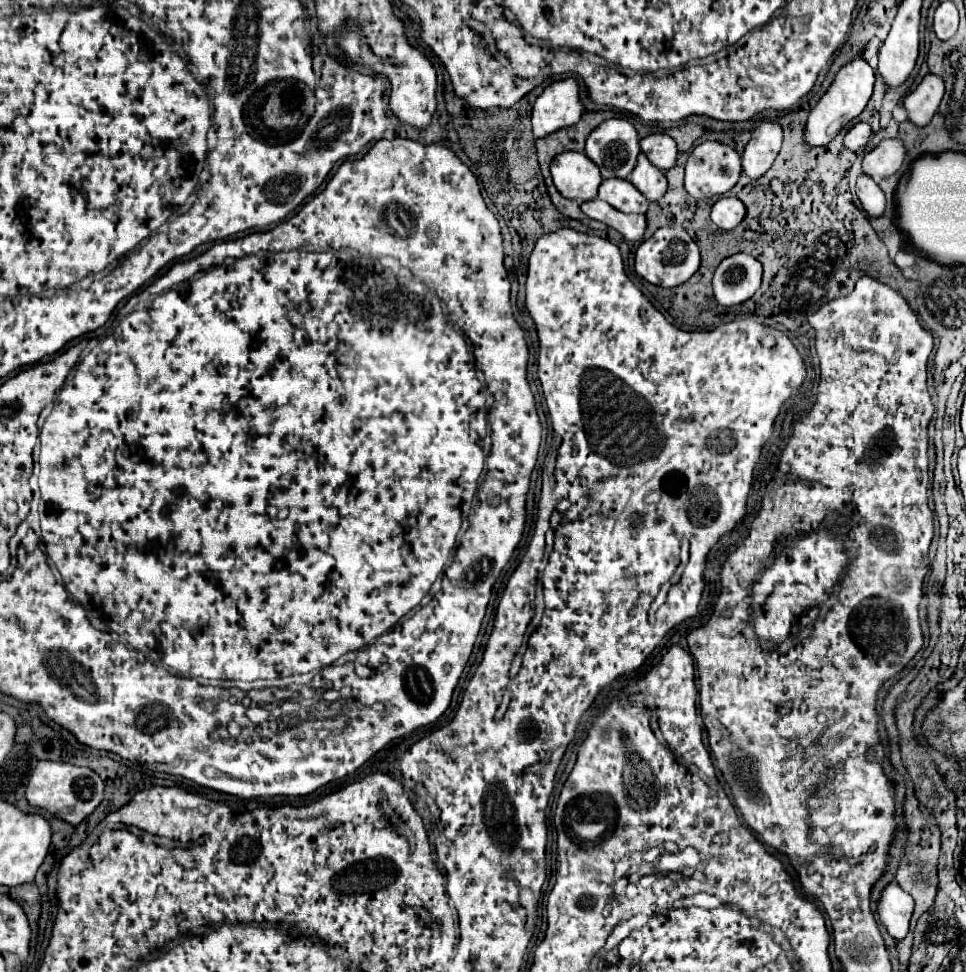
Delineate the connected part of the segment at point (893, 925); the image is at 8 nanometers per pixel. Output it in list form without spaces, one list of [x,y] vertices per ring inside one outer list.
[[[889,884],[881,894],[879,918],[885,924],[887,932],[897,942],[907,936],[911,916],[913,916],[913,898],[899,884]]]

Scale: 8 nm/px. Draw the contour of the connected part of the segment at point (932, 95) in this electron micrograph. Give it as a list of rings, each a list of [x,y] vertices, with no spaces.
[[[927,74],[921,84],[909,92],[903,100],[907,112],[909,112],[909,120],[915,126],[927,126],[933,118],[933,114],[937,112],[941,98],[945,94],[945,84],[943,78],[937,74]]]

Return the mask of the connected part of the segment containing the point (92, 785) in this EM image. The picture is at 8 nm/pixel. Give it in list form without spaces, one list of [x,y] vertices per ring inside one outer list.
[[[37,762],[29,784],[27,784],[27,802],[35,808],[47,810],[53,816],[65,820],[71,826],[77,826],[85,820],[103,800],[103,780],[89,768],[71,766],[65,762]]]

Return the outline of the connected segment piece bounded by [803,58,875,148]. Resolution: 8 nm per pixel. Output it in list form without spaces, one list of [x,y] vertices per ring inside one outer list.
[[[855,58],[849,64],[845,64],[837,72],[829,90],[821,96],[821,100],[809,112],[805,132],[803,132],[803,142],[807,144],[807,148],[829,144],[853,118],[857,118],[873,94],[873,84],[875,84],[875,72],[863,58]]]

